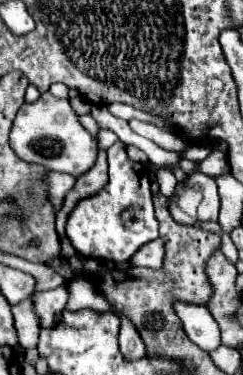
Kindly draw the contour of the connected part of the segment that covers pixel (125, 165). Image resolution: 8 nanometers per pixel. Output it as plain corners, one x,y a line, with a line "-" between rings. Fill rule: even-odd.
120,141
108,149
108,163
108,185
100,193
76,203
66,221
66,235
70,237
72,247
84,257
122,263
128,261
140,245
158,237
158,221
154,217
148,171
138,167
136,161
128,159

